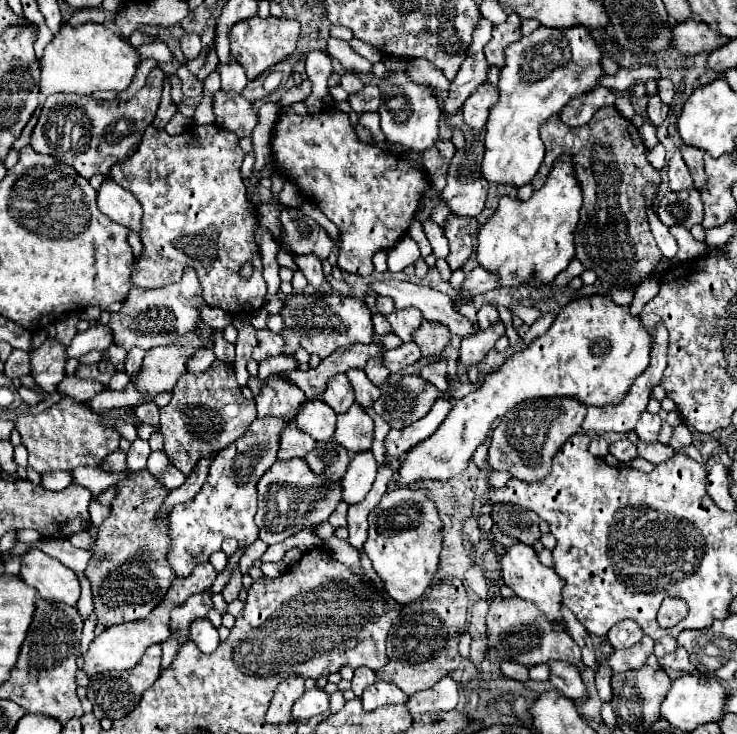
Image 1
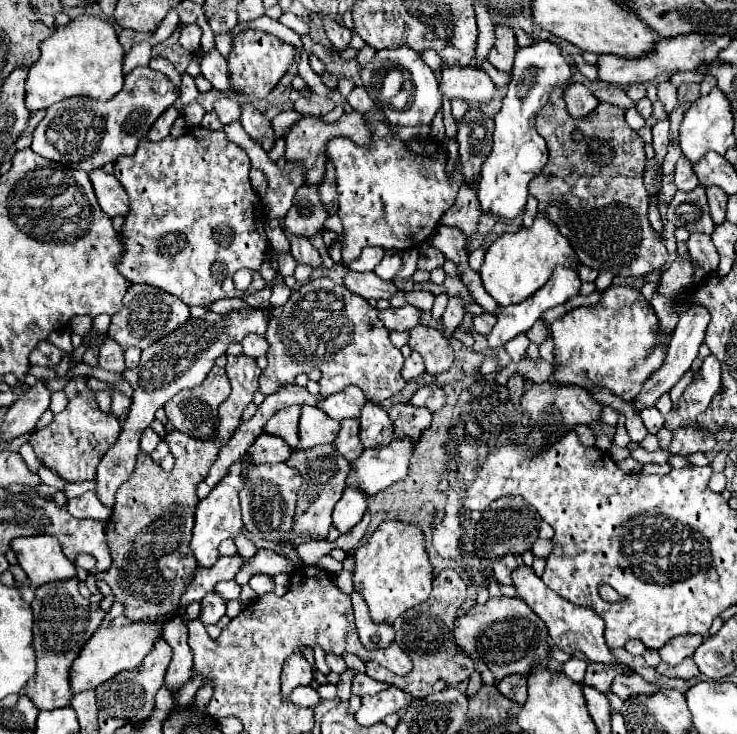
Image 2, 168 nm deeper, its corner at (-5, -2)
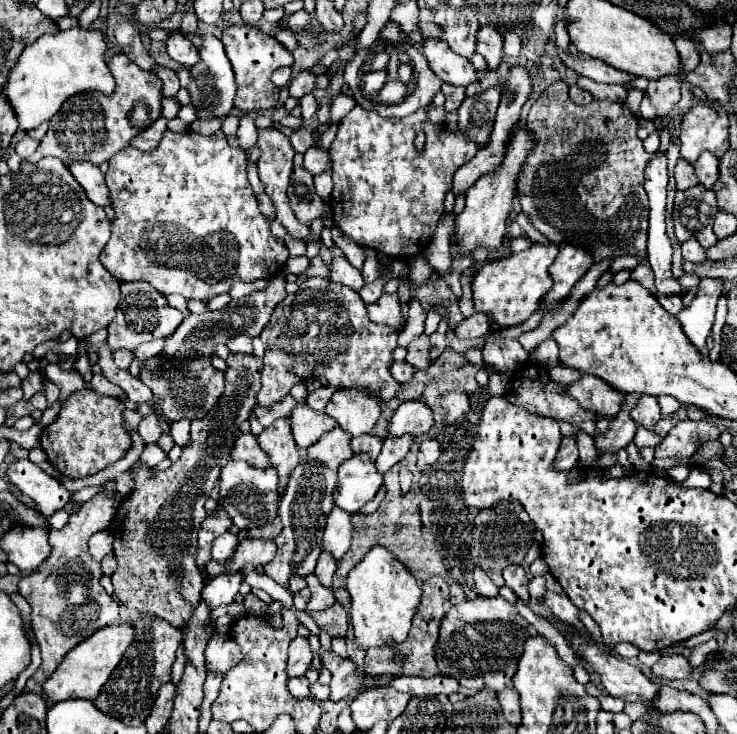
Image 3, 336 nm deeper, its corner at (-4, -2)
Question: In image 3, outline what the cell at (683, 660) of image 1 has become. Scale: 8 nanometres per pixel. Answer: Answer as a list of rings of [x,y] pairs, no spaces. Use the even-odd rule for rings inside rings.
[[[661,655],[661,659],[653,665],[653,675],[657,679],[685,679],[693,673],[687,659],[683,655]]]

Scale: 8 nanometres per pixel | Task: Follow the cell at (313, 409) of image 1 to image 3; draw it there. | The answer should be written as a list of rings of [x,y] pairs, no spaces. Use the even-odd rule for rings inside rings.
[[[297,405],[291,411],[291,433],[301,449],[309,449],[313,443],[321,439],[323,433],[335,427],[335,421],[319,411],[313,411],[309,405]]]

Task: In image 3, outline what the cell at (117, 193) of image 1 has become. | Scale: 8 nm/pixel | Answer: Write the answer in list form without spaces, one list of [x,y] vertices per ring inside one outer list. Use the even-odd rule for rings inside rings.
[[[71,163],[71,165],[67,165],[67,169],[71,171],[71,175],[77,179],[77,183],[85,189],[87,197],[95,205],[99,205],[99,207],[109,205],[109,189],[105,185],[105,177],[99,171],[99,167],[89,165],[89,163]]]

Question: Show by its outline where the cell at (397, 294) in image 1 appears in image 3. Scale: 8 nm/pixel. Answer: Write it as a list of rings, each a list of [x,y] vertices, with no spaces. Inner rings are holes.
[[[337,255],[337,257],[333,257],[329,279],[335,281],[335,283],[347,285],[347,287],[351,287],[353,291],[359,291],[359,289],[365,285],[361,273],[347,261],[345,255]]]

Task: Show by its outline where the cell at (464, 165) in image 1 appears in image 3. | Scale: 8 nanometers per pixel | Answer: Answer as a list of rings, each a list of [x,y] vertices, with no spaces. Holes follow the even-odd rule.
[[[493,85],[473,97],[465,97],[459,107],[459,129],[465,129],[465,135],[473,137],[473,141],[477,141],[481,147],[485,145],[485,141],[489,141],[489,133],[493,131],[493,117],[497,113],[499,95],[501,95],[499,85]]]

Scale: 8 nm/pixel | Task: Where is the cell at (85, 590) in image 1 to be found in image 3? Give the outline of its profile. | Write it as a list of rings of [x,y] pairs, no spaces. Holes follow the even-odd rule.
[[[99,531],[89,539],[89,553],[97,561],[101,561],[111,551],[113,551],[113,535],[109,531]]]

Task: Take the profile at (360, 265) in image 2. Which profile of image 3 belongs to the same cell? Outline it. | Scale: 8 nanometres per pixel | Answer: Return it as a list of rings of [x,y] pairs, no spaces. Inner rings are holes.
[[[337,227],[331,229],[331,237],[333,237],[333,243],[347,255],[349,263],[355,267],[355,269],[361,269],[363,267],[363,261],[365,261],[365,255],[363,255],[363,249],[353,245],[353,241],[349,241],[349,237],[345,237],[345,233],[341,233]]]

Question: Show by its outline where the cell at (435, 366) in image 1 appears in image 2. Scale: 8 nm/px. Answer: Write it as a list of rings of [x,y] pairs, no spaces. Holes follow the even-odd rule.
[[[424,383],[410,399],[410,403],[414,405],[430,407],[430,411],[438,411],[444,405],[444,401],[446,401],[446,391],[438,383]]]

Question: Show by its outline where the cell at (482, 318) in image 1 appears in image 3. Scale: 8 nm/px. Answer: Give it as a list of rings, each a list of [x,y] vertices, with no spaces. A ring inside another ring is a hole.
[[[473,313],[471,317],[463,319],[455,327],[455,335],[459,339],[471,339],[471,341],[483,341],[489,333],[489,319],[483,313]]]

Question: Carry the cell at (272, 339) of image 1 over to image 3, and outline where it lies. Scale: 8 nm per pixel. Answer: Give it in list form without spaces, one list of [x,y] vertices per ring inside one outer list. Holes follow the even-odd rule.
[[[237,335],[231,341],[227,341],[227,347],[231,353],[251,353],[253,345],[251,345],[251,337],[245,335]]]

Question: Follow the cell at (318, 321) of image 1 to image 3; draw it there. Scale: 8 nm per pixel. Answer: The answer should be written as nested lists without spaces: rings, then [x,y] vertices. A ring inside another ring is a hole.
[[[309,277],[303,281],[289,307],[283,309],[283,303],[277,305],[269,325],[265,325],[261,333],[261,341],[265,345],[265,367],[261,375],[261,391],[257,393],[257,403],[261,407],[283,401],[293,385],[309,377],[325,377],[335,389],[359,387],[375,391],[381,387],[381,401],[389,401],[399,389],[399,383],[389,373],[393,349],[397,347],[397,329],[369,321],[359,293],[329,279]],[[303,319],[319,321],[321,331],[317,337],[301,335]]]

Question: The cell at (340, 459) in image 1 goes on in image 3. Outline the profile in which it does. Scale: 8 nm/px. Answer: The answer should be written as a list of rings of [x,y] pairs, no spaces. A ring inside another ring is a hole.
[[[303,461],[293,471],[289,479],[285,497],[279,503],[279,517],[283,519],[283,531],[277,535],[277,555],[271,563],[263,567],[263,573],[277,581],[281,587],[289,587],[291,577],[307,577],[315,571],[319,549],[321,549],[321,533],[325,529],[325,521],[329,511],[333,509],[333,485],[337,483],[337,473],[325,469],[325,465],[313,465],[313,461]]]

